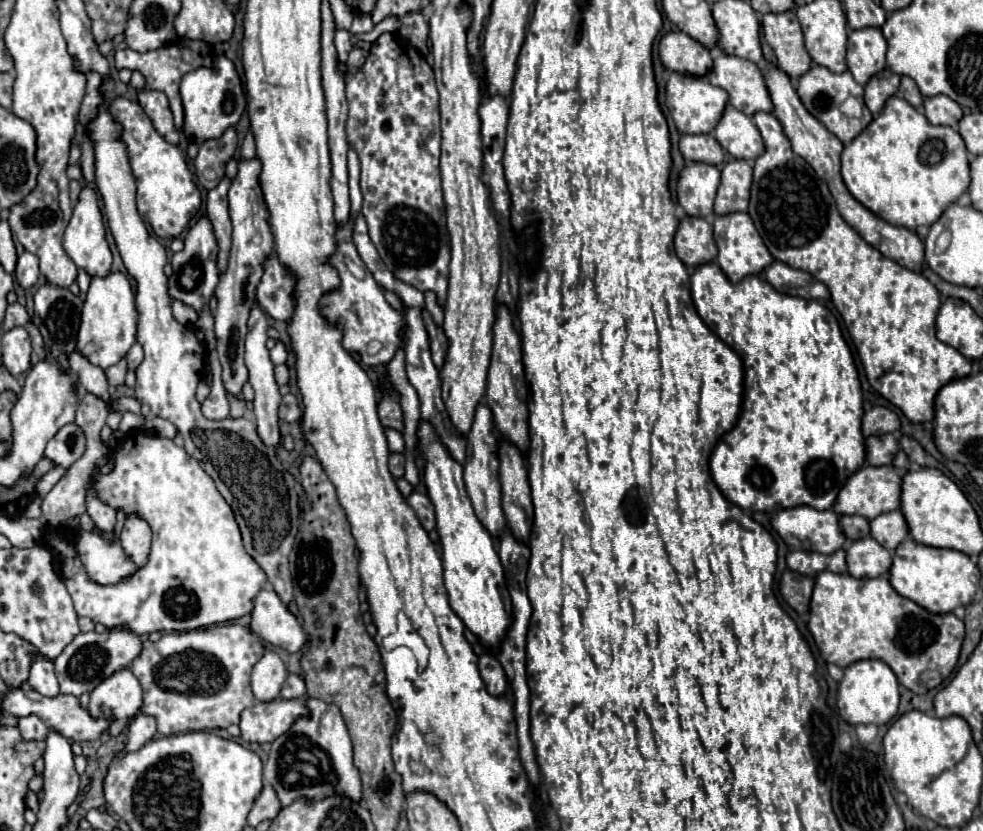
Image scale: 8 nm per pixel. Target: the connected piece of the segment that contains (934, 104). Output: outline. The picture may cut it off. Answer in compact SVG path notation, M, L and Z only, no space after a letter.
M933 96L925 98L925 116L931 124L941 124L941 126L951 126L957 128L957 122L963 118L961 106L951 100L949 96Z

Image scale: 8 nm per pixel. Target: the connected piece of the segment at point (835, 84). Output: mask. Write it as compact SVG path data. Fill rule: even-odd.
M813 66L807 74L803 74L799 78L799 86L797 86L797 94L803 102L803 106L809 110L809 114L813 114L831 134L835 134L843 144L849 144L857 134L861 134L861 130L871 122L871 112L865 110L863 118L849 118L845 116L839 106L843 100L847 100L849 96L855 98L863 98L863 86L857 84L851 76L851 72L841 72L841 74L833 74L831 70L827 70L825 66Z

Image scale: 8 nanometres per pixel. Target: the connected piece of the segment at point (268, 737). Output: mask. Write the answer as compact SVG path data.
M273 700L257 702L253 708L241 712L241 738L245 742L273 742L279 734L285 734L291 728L291 722L307 714L303 700Z

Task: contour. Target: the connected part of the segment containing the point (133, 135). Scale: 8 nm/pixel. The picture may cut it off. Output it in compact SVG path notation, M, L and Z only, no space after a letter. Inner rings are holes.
M115 96L111 100L111 114L123 124L123 140L129 150L131 168L137 180L137 208L159 238L177 238L197 214L201 206L201 192L193 180L193 172L185 160L185 152L179 146L167 144L153 128L137 102Z

